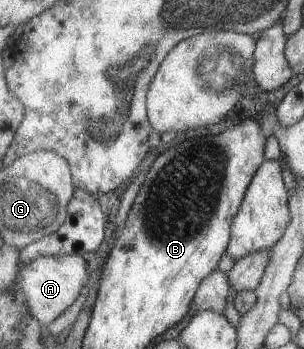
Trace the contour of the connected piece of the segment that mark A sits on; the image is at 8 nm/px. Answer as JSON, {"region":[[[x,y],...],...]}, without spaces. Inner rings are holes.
{"region":[[[44,254],[19,269],[18,280],[28,300],[29,314],[41,325],[52,324],[60,318],[78,300],[82,288],[88,283],[88,262],[78,254]]]}

